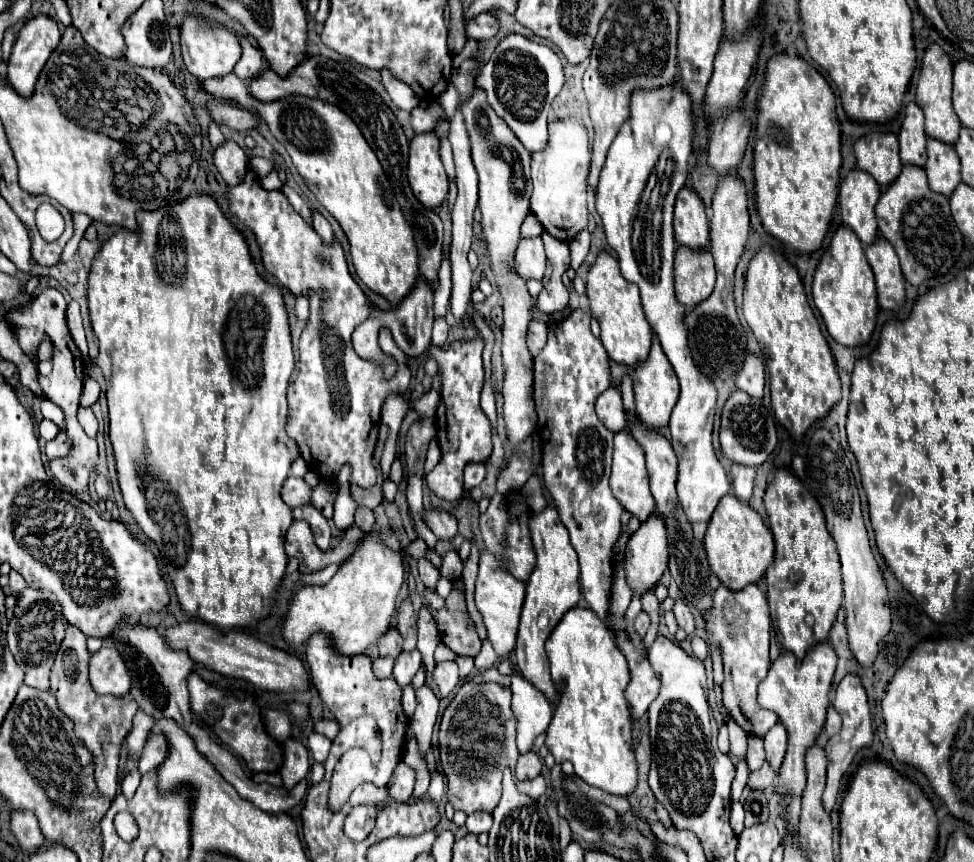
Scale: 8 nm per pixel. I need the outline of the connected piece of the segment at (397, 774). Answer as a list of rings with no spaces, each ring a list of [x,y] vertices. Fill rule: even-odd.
[[[399,762],[399,766],[395,768],[387,788],[389,788],[389,798],[395,802],[407,802],[411,798],[415,786],[415,770],[411,766],[407,766],[405,762]]]

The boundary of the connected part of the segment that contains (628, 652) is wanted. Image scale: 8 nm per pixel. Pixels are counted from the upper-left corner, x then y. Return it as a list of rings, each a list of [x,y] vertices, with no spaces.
[[[621,640],[621,650],[629,662],[629,672],[631,672],[631,680],[625,690],[625,698],[629,702],[629,716],[633,724],[637,724],[639,718],[647,712],[651,700],[655,700],[659,680],[649,660],[645,660],[639,650],[635,650],[631,640]]]

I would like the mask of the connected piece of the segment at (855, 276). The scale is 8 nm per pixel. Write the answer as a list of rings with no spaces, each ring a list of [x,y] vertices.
[[[847,226],[837,228],[827,254],[817,264],[817,270],[813,274],[813,302],[821,312],[823,322],[835,342],[843,346],[869,342],[877,316],[875,280],[869,262],[865,260],[861,240]]]

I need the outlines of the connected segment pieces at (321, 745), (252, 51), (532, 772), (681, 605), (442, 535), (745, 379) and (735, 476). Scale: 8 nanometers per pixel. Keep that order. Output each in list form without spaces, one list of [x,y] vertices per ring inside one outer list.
[[[313,732],[309,736],[309,750],[311,750],[311,756],[313,756],[315,762],[323,764],[327,754],[329,754],[329,748],[331,748],[331,740],[327,740],[325,736],[321,736],[317,732]]]
[[[237,34],[237,38],[239,38],[239,44],[241,44],[241,52],[243,52],[243,54],[241,54],[241,58],[239,58],[237,66],[235,66],[235,74],[237,74],[241,80],[249,80],[249,78],[253,78],[255,74],[259,74],[259,72],[265,68],[263,54],[261,54],[259,48],[255,48],[255,46],[247,40],[247,36]]]
[[[529,750],[529,752],[525,752],[525,754],[519,756],[517,768],[515,768],[515,778],[519,782],[529,780],[529,778],[537,778],[541,774],[541,768],[543,768],[543,764],[541,764],[539,756],[533,750]]]
[[[679,598],[679,600],[675,600],[673,612],[675,612],[679,628],[683,628],[687,634],[693,634],[695,632],[695,620],[693,620],[693,614],[689,610],[689,604],[683,598]]]
[[[429,512],[427,524],[439,540],[453,540],[457,536],[457,520],[449,512]]]
[[[747,354],[743,370],[737,374],[737,388],[747,392],[755,400],[761,400],[763,398],[763,386],[765,386],[763,360]]]
[[[733,464],[731,468],[731,480],[733,480],[733,494],[741,502],[749,502],[753,496],[753,478],[755,478],[755,468]]]

